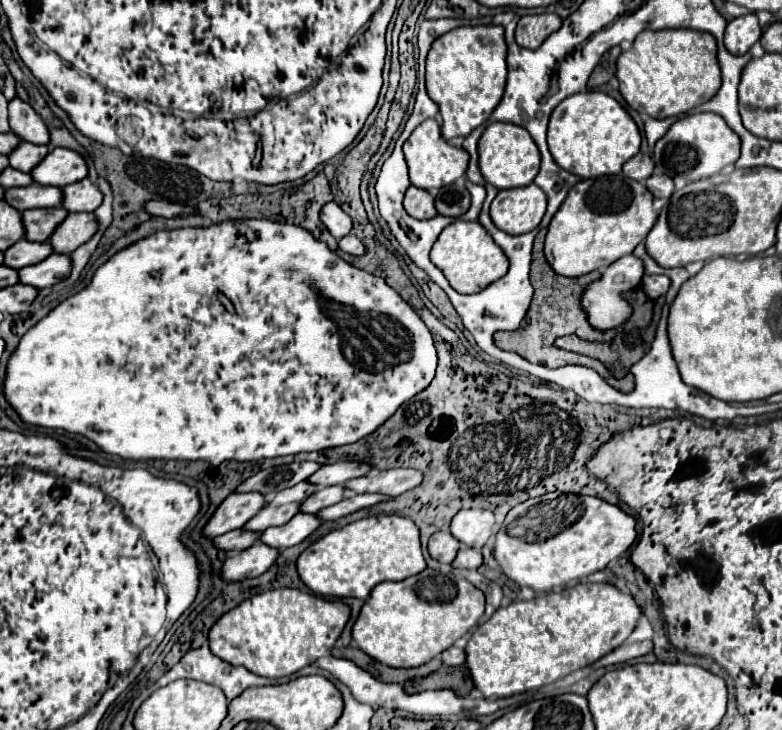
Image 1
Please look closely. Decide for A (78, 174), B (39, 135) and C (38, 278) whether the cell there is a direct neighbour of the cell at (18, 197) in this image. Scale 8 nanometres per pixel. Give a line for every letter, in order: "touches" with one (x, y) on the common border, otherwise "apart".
A: touches (47, 185)
B: apart
C: apart

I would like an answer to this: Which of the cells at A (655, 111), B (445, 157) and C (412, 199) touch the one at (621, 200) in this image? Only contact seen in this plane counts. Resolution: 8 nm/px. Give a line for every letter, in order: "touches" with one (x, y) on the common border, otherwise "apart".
A: apart
B: apart
C: apart

